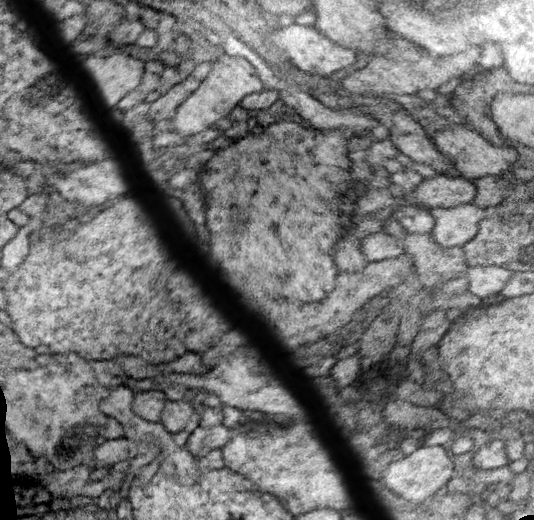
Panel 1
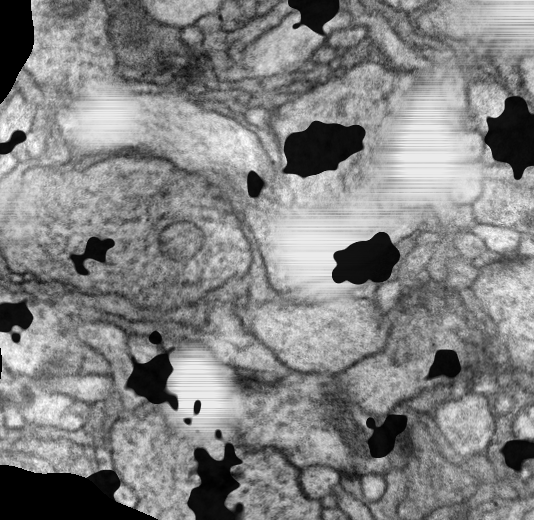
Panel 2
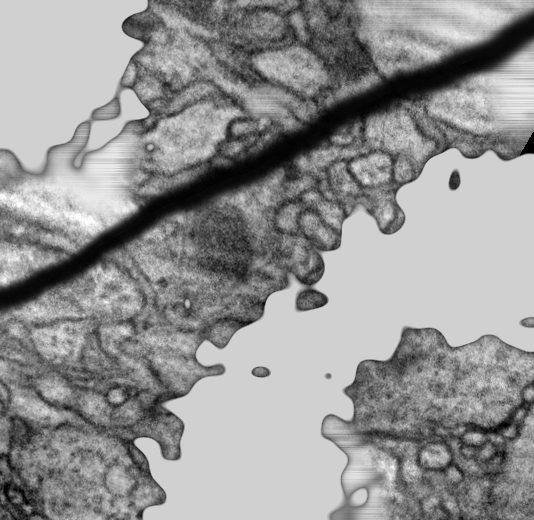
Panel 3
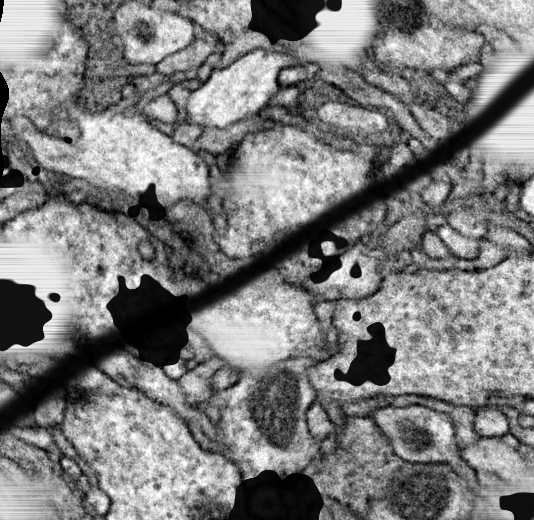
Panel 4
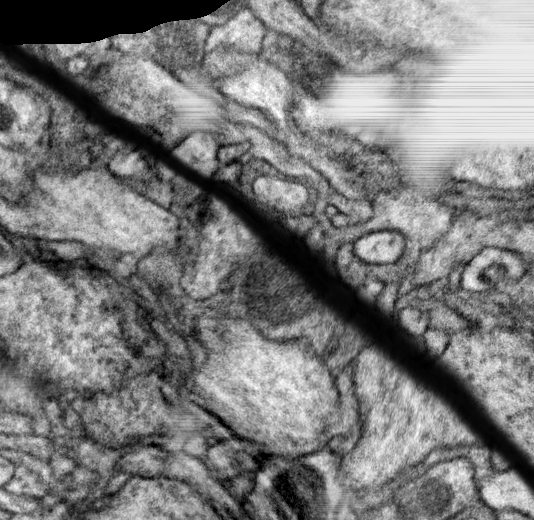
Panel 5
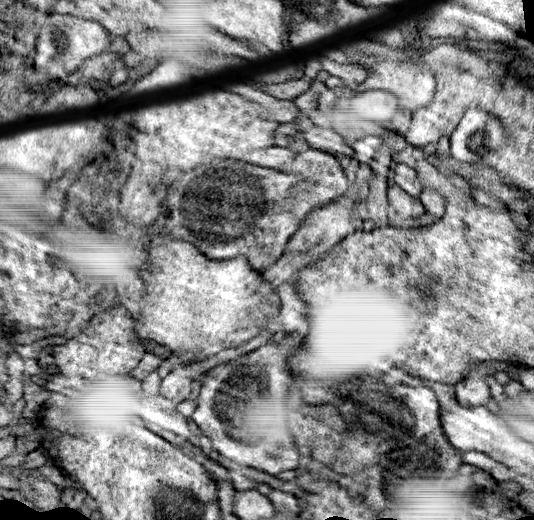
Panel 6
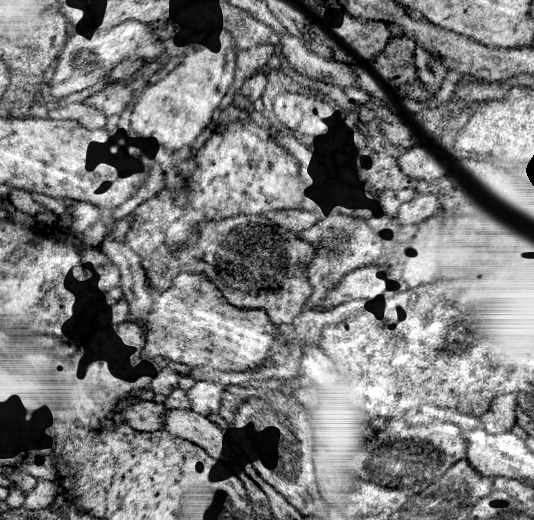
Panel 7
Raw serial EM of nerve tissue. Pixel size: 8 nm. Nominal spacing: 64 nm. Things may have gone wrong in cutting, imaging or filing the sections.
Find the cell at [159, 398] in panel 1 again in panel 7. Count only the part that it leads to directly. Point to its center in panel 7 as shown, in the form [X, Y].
[145, 415]

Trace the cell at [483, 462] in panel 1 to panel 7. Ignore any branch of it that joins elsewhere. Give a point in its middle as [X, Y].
[501, 417]

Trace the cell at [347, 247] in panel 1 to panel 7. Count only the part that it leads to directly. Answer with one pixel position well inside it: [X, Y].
[297, 221]

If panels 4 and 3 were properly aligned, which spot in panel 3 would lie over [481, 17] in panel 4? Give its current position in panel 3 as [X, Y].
[423, 58]

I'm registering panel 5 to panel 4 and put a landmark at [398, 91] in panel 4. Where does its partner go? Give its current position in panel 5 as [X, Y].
[317, 159]

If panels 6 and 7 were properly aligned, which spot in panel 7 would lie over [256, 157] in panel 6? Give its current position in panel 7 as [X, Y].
[287, 220]

